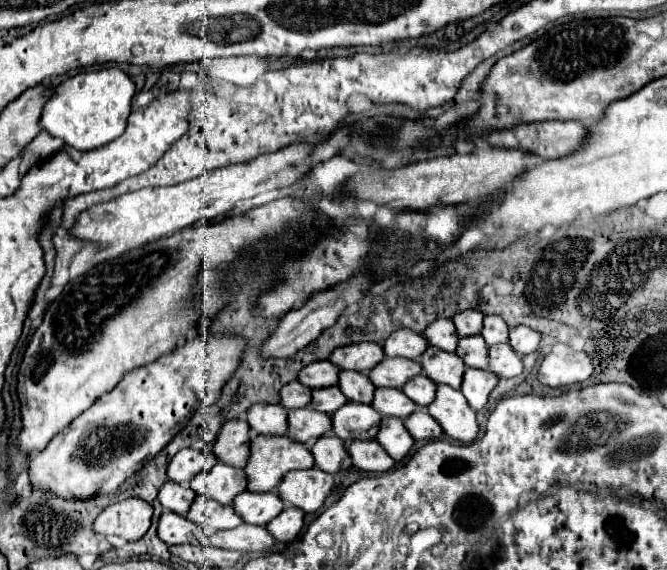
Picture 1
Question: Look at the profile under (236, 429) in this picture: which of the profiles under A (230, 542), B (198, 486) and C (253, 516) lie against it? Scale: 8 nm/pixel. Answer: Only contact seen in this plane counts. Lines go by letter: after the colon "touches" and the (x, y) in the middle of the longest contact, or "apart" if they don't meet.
A: apart
B: touches (231, 465)
C: apart

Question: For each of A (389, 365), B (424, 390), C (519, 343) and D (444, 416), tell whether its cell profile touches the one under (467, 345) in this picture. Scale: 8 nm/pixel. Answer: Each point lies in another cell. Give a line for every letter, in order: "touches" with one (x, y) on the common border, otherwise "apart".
A: apart
B: apart
C: apart
D: apart

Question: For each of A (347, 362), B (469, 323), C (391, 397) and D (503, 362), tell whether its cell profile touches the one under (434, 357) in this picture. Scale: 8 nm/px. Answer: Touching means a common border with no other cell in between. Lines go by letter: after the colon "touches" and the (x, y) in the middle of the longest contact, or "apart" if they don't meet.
A: apart
B: apart
C: apart
D: apart

